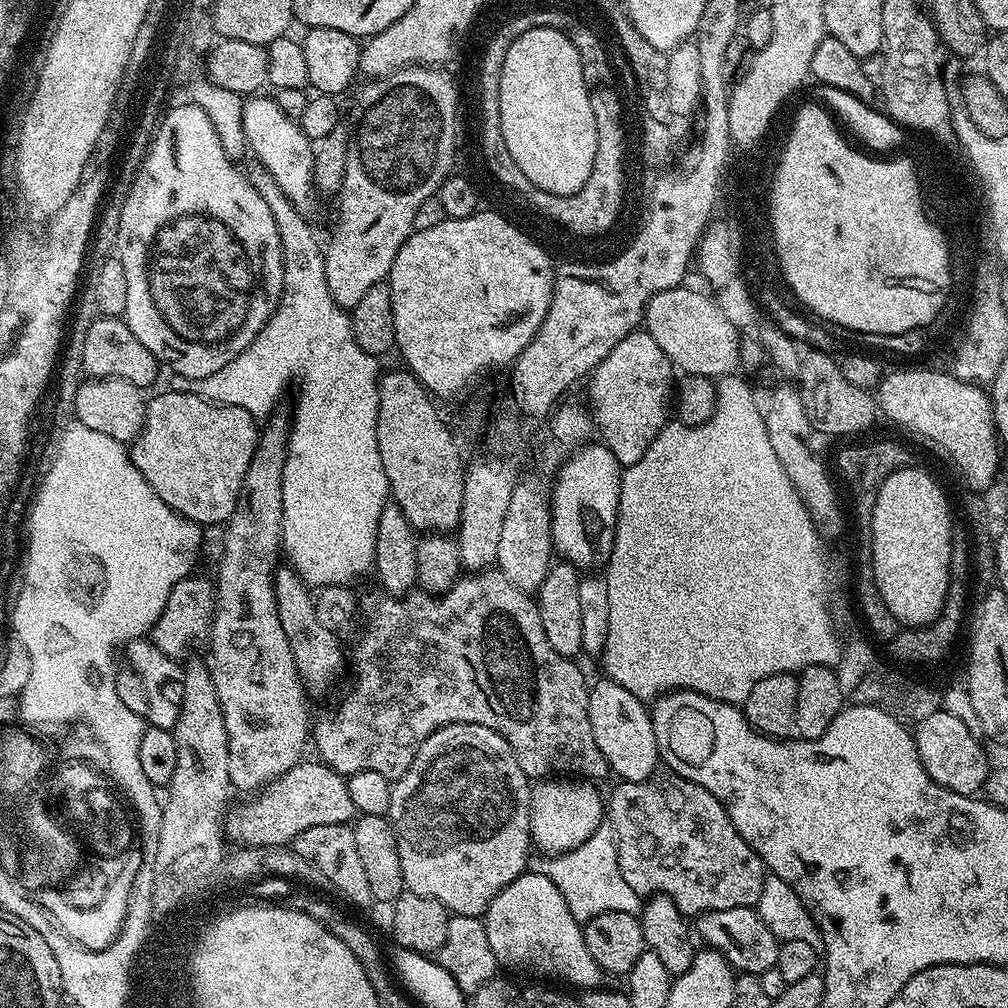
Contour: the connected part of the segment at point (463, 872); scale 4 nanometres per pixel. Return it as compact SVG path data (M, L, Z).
M451 724L424 739L406 774L392 785L387 814L398 842L405 889L442 902L449 913L483 917L493 898L529 867L532 797L529 784L530 778L518 766L510 742L502 733L486 726Z

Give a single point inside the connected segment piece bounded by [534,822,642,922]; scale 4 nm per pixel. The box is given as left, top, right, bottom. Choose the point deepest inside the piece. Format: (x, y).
(589, 877)

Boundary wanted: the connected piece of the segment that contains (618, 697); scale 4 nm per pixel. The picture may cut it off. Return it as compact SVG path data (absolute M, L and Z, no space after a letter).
M600 678L588 689L588 713L590 714L590 730L594 730L594 742L598 742L598 750L602 750L602 758L606 758L609 773L621 781L642 782L655 776L661 763L658 742L654 738L654 726L649 705L640 700L626 686L618 686L618 682Z

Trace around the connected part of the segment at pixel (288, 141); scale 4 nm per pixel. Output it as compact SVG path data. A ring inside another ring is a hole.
M256 94L244 100L242 110L242 126L251 155L256 155L259 167L278 182L282 194L299 212L307 213L318 199L318 193L312 179L314 178L314 158L312 157L313 141L300 129L297 121L291 120L282 110L278 110L278 102L271 95Z

